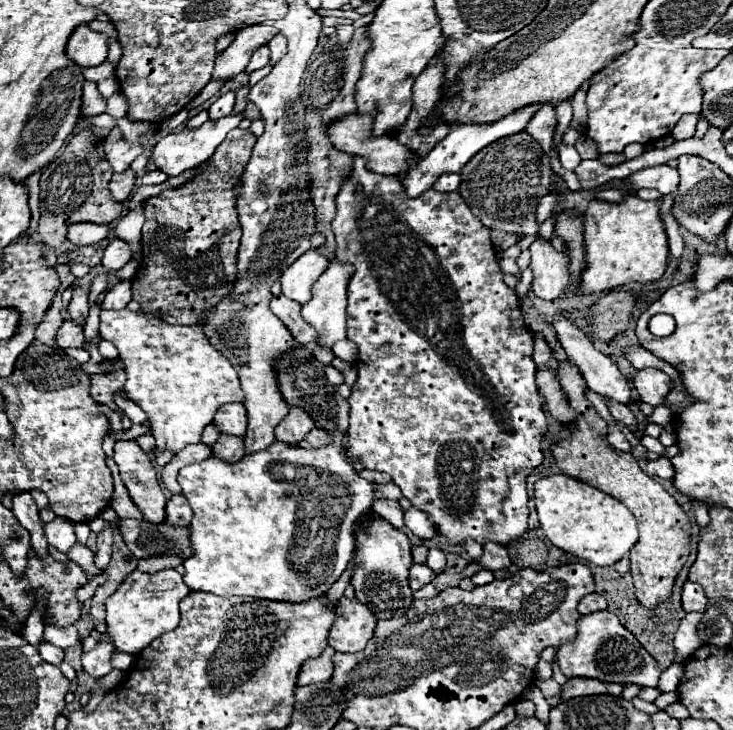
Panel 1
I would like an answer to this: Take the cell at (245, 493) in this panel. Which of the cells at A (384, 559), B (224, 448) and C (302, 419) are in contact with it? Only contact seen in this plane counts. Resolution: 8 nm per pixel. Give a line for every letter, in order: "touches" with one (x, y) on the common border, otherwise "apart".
A: touches (354, 539)
B: touches (227, 461)
C: touches (287, 442)

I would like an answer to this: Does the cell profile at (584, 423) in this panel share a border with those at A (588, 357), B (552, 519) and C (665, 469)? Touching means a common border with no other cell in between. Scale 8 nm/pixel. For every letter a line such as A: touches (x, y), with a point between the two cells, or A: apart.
A: touches (580, 371)
B: touches (610, 496)
C: touches (648, 473)

